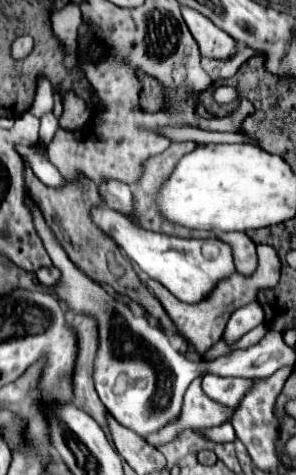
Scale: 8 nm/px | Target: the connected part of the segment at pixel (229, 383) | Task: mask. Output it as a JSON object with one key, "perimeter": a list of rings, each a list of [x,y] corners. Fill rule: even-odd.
{"perimeter":[[[205,375],[203,377],[203,391],[209,399],[225,405],[235,407],[237,401],[251,389],[253,379],[236,377],[219,377],[217,375]]]}

